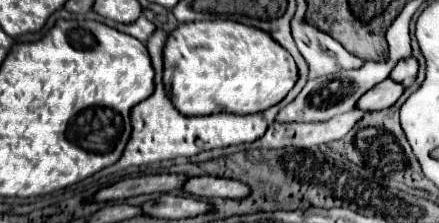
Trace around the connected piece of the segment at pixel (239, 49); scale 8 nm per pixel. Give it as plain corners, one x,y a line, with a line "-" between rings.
231,19
213,21
190,21
180,23
164,43
164,89
174,107
184,115
210,115
210,113
260,113
278,101
294,87
298,69
292,55
270,39
268,33
246,27

